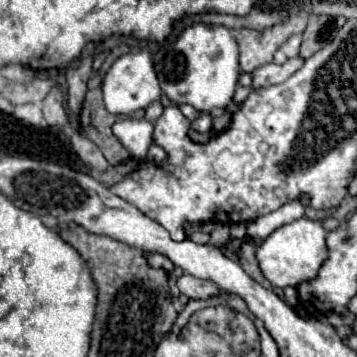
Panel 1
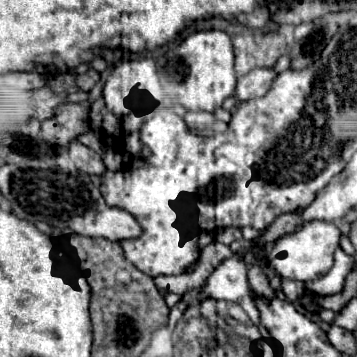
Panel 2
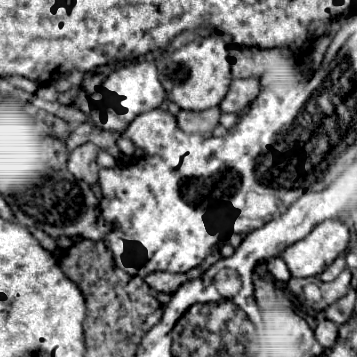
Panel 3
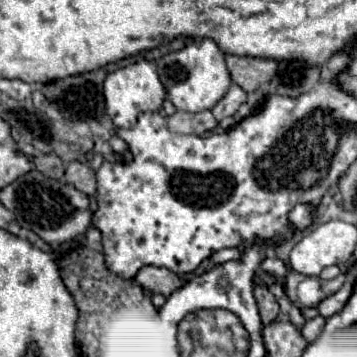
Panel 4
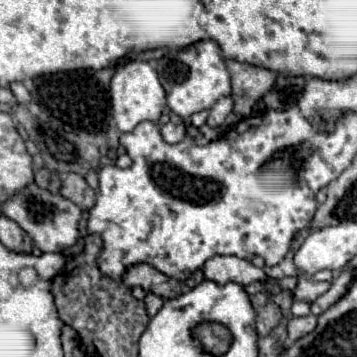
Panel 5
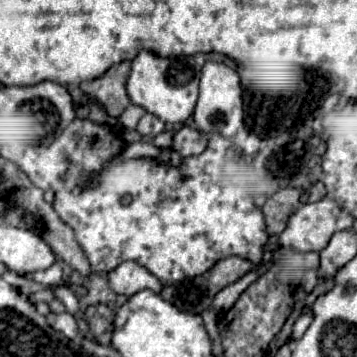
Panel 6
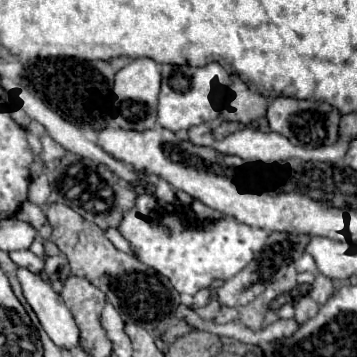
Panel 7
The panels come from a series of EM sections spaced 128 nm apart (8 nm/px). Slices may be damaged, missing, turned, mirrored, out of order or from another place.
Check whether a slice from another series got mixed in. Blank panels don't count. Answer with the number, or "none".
none

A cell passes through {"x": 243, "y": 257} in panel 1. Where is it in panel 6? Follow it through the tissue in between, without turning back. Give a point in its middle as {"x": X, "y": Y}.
{"x": 100, "y": 319}

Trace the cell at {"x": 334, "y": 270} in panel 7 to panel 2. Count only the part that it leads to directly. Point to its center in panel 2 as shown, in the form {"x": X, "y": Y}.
{"x": 308, "y": 255}

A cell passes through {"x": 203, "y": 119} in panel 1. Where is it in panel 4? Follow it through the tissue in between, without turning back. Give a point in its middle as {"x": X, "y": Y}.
{"x": 201, "y": 123}

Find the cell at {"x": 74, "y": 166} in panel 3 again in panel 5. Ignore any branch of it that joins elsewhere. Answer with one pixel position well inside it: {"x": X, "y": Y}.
{"x": 75, "y": 188}

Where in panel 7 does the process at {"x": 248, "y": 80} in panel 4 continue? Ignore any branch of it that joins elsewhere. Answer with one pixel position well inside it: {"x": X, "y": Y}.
{"x": 241, "y": 106}

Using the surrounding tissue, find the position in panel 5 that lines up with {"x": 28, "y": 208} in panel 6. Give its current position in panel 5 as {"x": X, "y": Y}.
{"x": 328, "y": 208}

